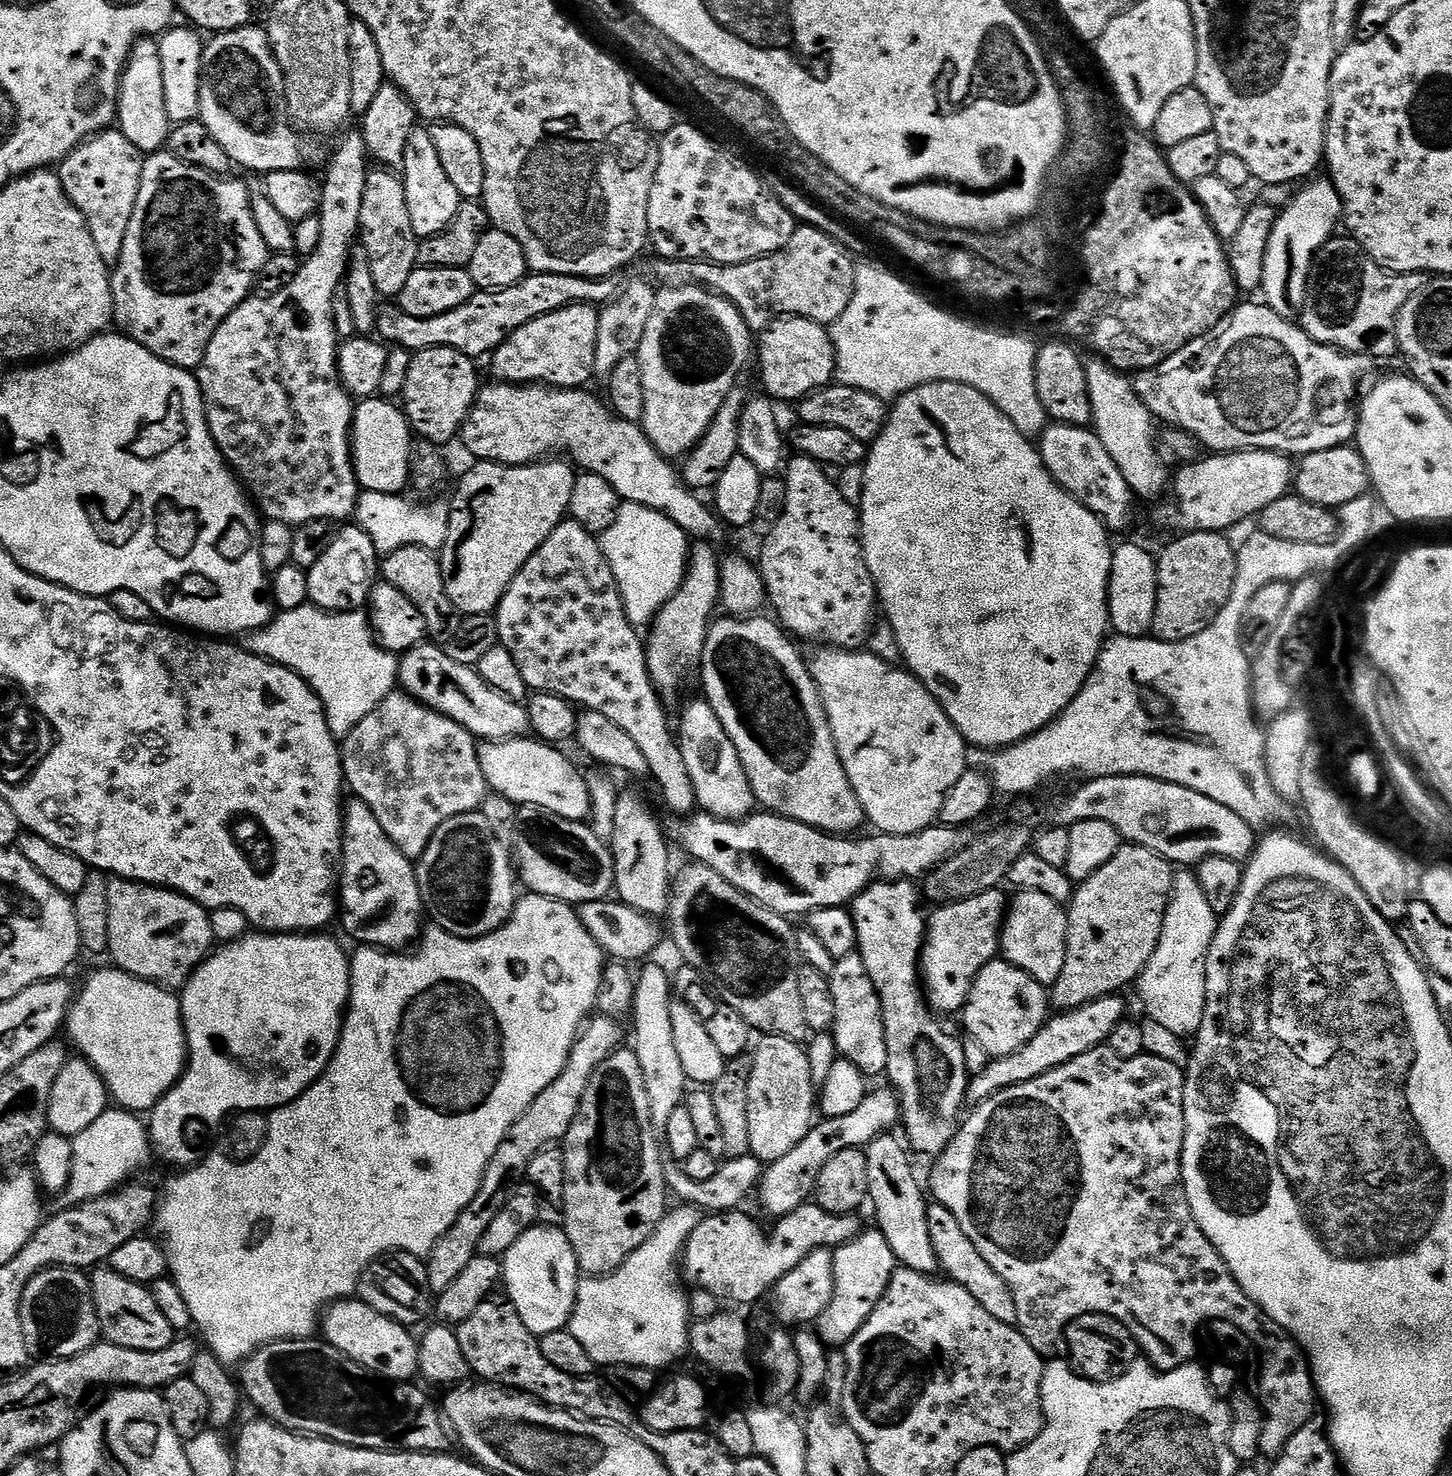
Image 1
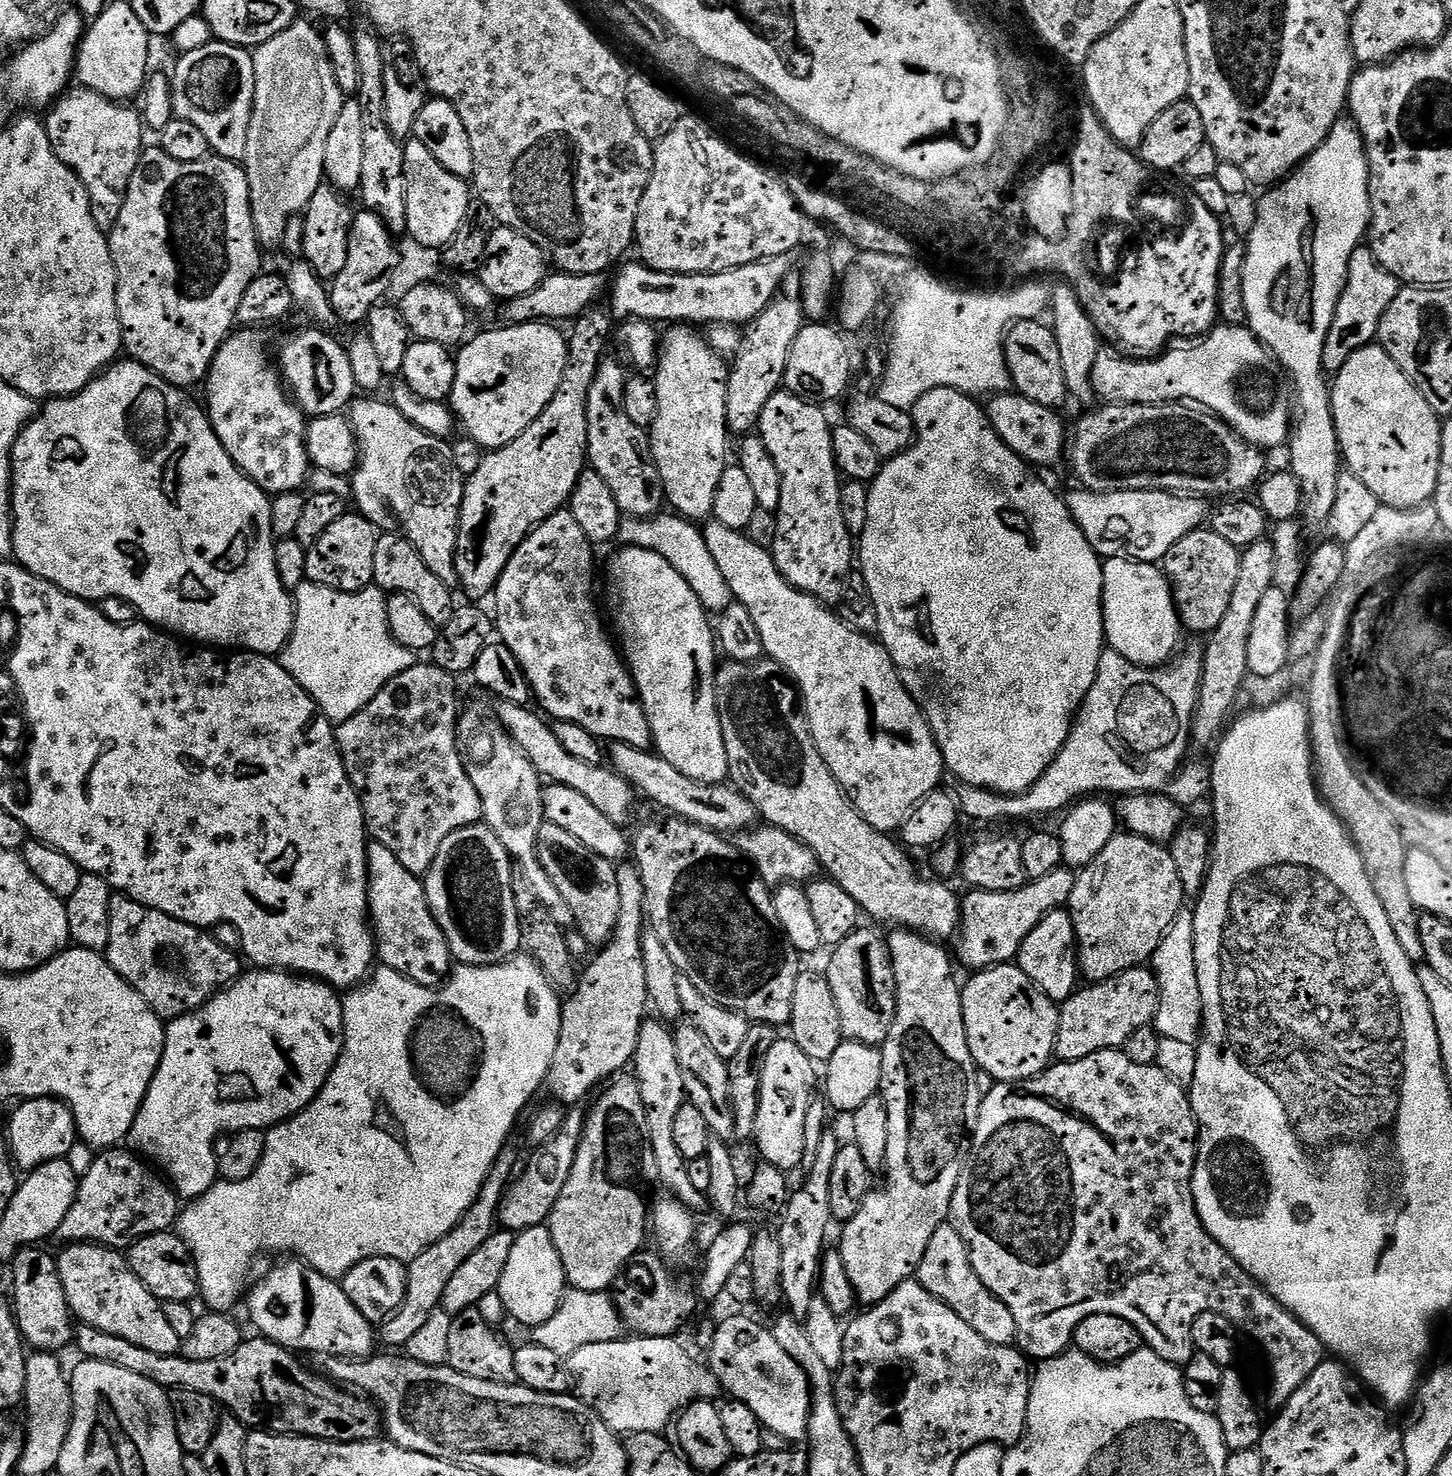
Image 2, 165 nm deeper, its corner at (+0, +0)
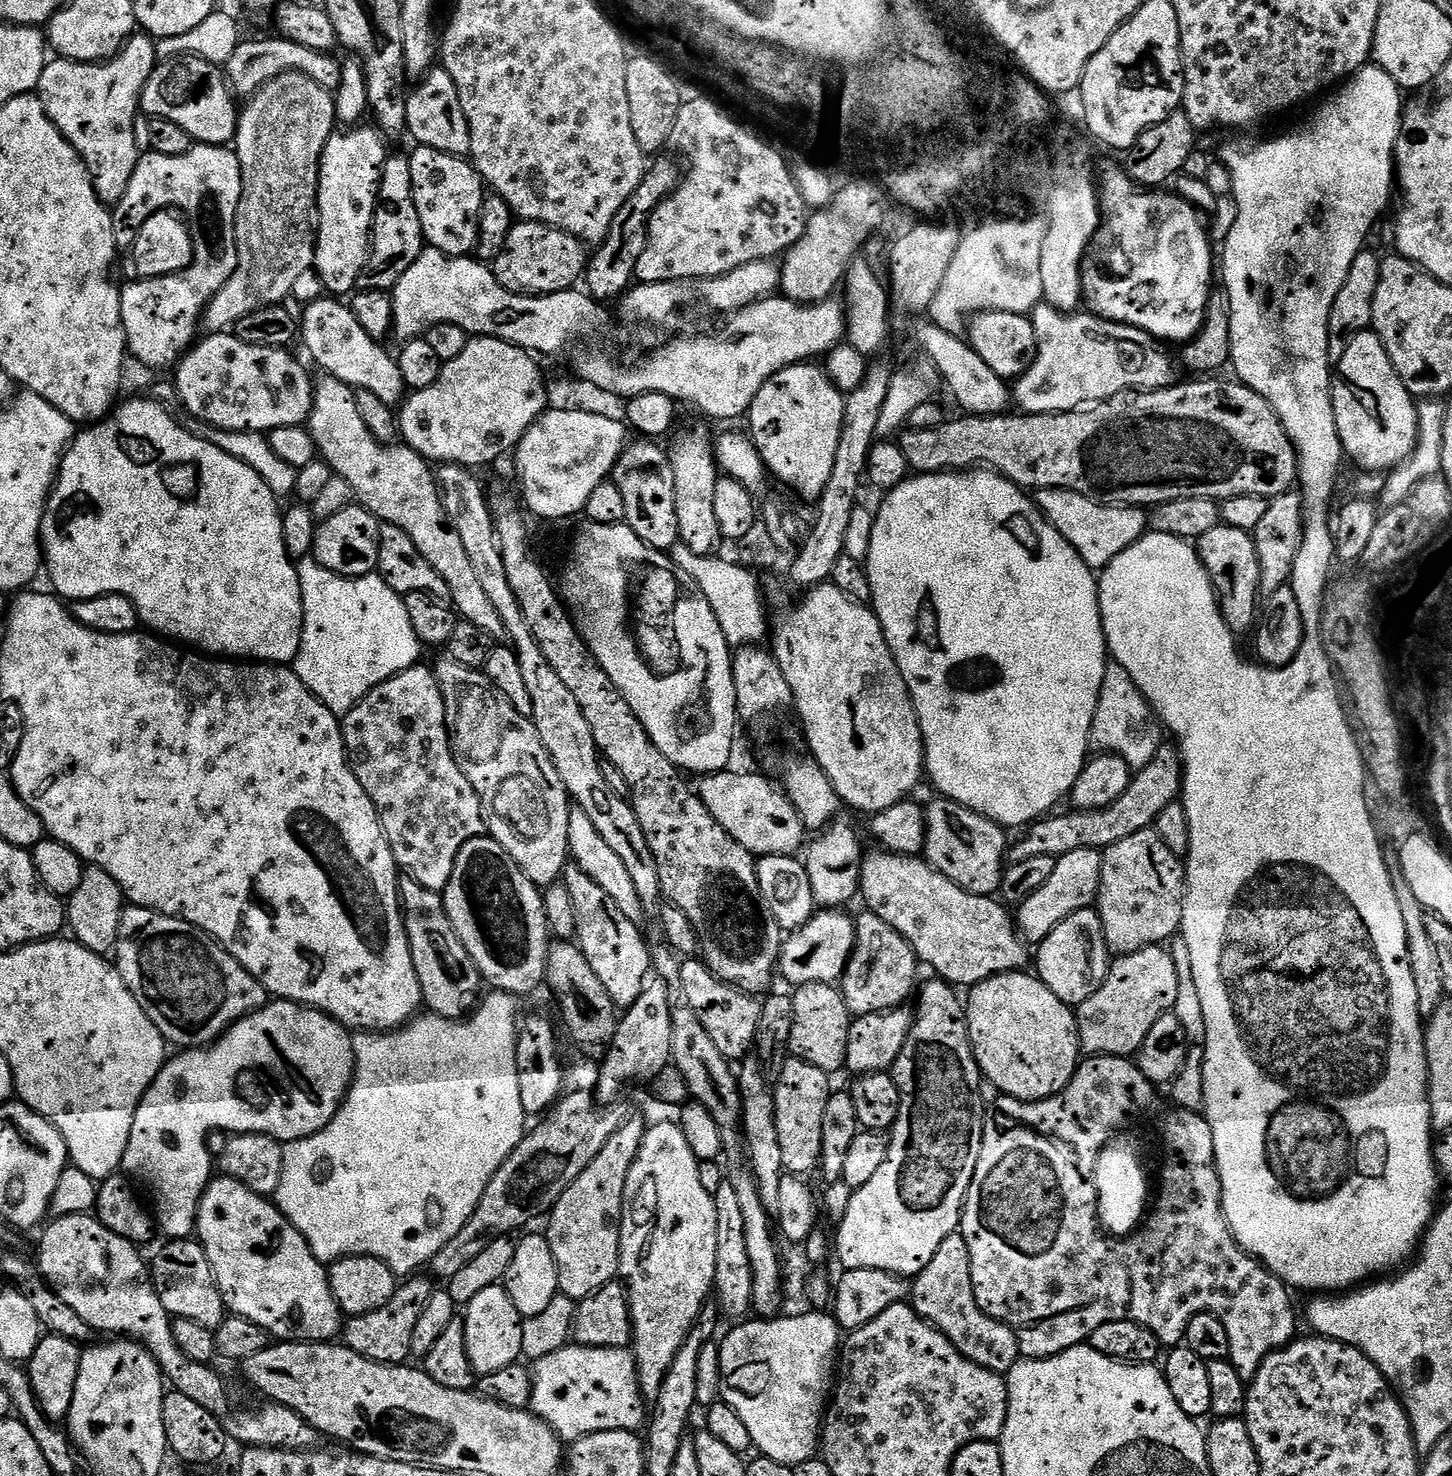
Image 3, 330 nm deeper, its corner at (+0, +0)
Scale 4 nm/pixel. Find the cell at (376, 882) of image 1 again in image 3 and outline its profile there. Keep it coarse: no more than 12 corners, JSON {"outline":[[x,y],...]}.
{"outline":[[401,875],[423,1007],[465,1019],[482,977],[443,895]]}

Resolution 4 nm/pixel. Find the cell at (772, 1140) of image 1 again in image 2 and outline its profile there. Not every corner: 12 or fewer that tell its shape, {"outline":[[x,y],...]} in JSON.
{"outline":[[778,1038],[760,1075],[754,1145],[791,1173],[805,1163],[818,1068]]}

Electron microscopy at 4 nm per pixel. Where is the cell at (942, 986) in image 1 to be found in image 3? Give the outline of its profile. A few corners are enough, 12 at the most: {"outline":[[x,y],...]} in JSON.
{"outline":[[1101,849],[1059,857],[1015,909],[1029,945],[1100,894]]}

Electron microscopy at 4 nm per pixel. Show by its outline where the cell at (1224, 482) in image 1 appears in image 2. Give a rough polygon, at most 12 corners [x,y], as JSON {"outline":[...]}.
{"outline":[[1162,490],[1067,493],[1102,558],[1163,561],[1209,501]]}

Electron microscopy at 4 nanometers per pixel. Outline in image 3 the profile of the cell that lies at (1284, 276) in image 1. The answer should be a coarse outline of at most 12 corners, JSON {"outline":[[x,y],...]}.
{"outline":[[1365,66],[1297,136],[1228,144],[1231,367],[1338,438],[1328,323],[1392,192]]}

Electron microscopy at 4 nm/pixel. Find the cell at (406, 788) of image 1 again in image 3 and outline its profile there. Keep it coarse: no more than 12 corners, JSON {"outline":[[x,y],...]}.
{"outline":[[435,671],[344,715],[403,875],[443,893],[485,835]]}

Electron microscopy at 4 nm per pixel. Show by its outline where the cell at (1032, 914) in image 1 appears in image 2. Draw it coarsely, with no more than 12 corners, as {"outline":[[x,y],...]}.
{"outline":[[1046,914],[1015,963],[1051,1000],[1077,991],[1072,915]]}

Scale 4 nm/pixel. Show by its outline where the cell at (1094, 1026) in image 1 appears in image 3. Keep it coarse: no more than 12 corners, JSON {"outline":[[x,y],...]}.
{"outline":[[1167,947],[1116,956],[1076,1009],[1085,1057],[1135,1057],[1172,1011]]}

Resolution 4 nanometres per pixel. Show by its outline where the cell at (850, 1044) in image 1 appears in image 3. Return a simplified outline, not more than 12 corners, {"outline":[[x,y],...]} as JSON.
{"outline":[[867,910],[838,984],[853,1017],[917,987],[908,940]]}

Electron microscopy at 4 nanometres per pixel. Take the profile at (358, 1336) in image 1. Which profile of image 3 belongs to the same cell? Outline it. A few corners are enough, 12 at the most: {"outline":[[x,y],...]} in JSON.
{"outline":[[220,1174],[196,1231],[231,1315],[332,1342],[325,1261],[269,1197]]}

